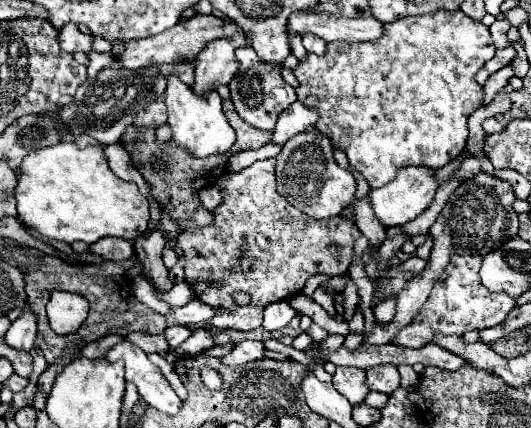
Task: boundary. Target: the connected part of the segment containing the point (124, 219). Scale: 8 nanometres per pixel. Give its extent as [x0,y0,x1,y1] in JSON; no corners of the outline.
[16,141,150,243]

